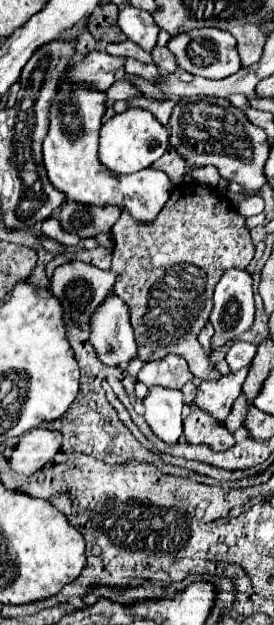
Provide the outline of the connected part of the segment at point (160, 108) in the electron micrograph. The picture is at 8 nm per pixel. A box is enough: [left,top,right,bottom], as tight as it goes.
[129,96,175,128]

